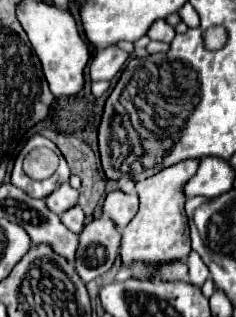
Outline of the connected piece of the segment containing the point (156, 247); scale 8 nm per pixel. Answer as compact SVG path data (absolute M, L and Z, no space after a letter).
M198 160L180 162L176 166L164 168L160 174L154 174L152 178L136 182L140 208L136 216L130 220L130 224L122 230L120 258L125 267L121 267L117 273L116 281L123 282L134 277L134 273L130 270L132 260L140 260L143 264L158 264L188 256L190 230L188 230L188 218L184 212L184 196L182 196L180 184L184 184L196 172L196 162Z

